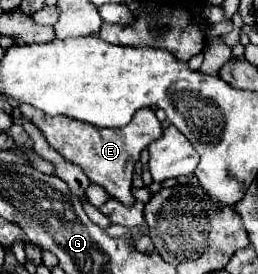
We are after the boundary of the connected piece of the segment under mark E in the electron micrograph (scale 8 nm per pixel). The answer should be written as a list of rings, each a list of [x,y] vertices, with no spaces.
[[[19,104],[21,116],[35,124],[47,142],[69,162],[77,164],[91,182],[103,186],[113,198],[117,198],[123,204],[133,204],[135,198],[131,196],[131,178],[135,162],[139,160],[141,150],[153,142],[157,136],[163,134],[161,122],[157,120],[153,110],[137,110],[133,116],[133,122],[129,126],[123,126],[119,130],[101,130],[97,126],[89,126],[85,122],[77,122],[71,118],[49,118],[47,114],[41,114],[41,110],[33,110],[33,106]]]

